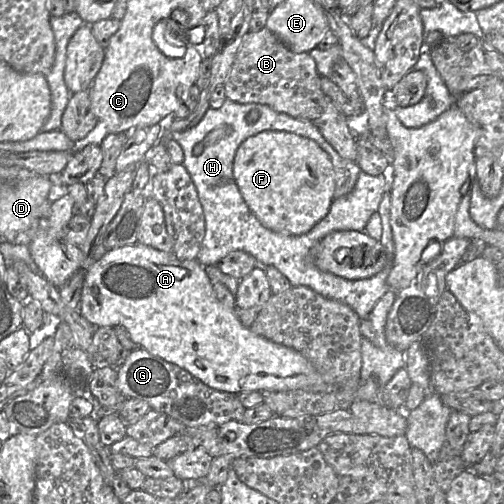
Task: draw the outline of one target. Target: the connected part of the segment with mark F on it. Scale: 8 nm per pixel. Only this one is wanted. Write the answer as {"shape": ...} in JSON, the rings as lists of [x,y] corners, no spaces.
{"shape":[[[263,131],[237,149],[233,164],[238,189],[259,222],[288,235],[310,231],[329,212],[334,200],[335,171],[329,155],[314,141],[284,131]]]}

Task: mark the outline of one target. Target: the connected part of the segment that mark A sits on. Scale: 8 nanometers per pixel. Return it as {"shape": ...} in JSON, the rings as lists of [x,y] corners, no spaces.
{"shape":[[[138,242],[110,250],[85,271],[80,313],[95,327],[124,327],[136,347],[187,370],[219,391],[241,394],[252,391],[329,390],[329,385],[302,354],[255,334],[241,323],[235,310],[218,301],[205,267],[197,259],[178,260],[173,252],[163,252]]]}

